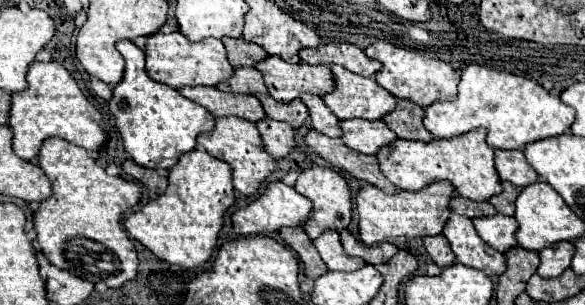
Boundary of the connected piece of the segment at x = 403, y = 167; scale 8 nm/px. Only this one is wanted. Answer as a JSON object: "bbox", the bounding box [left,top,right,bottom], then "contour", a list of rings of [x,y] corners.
{"bbox":[376,129,502,201],"contour":[[[476,129],[458,139],[434,139],[430,143],[398,139],[396,145],[380,149],[376,157],[382,173],[386,173],[386,177],[404,191],[420,191],[436,181],[450,181],[458,195],[472,201],[488,201],[502,193],[502,183],[494,167],[494,149],[486,143],[484,129]]]}

